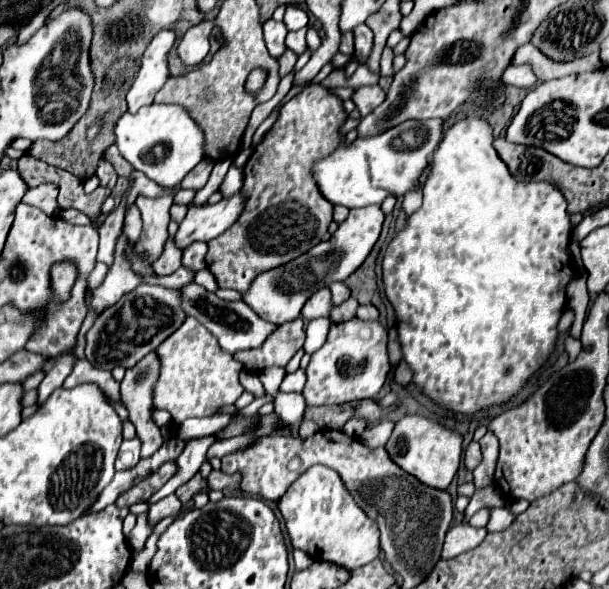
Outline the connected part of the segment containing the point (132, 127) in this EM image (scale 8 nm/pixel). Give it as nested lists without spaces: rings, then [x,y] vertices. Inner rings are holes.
[[[146,105],[138,113],[124,113],[116,123],[116,145],[122,157],[164,189],[178,187],[204,159],[204,131],[180,105]]]

